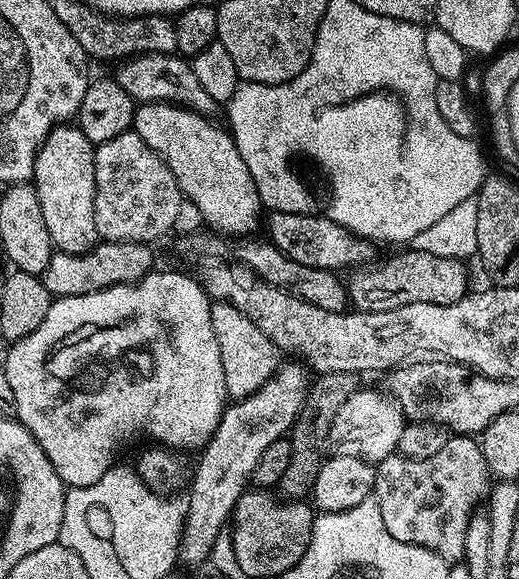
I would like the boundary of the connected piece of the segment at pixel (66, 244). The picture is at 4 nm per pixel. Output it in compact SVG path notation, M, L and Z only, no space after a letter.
M62 124L49 133L37 153L31 185L37 190L47 232L54 247L63 254L86 254L99 241L95 228L94 149L80 125Z

